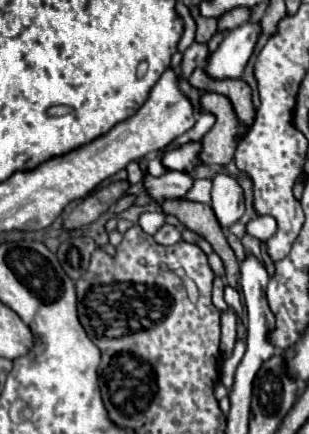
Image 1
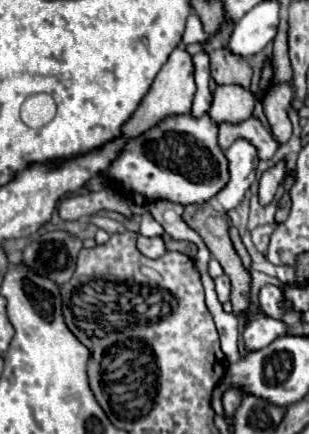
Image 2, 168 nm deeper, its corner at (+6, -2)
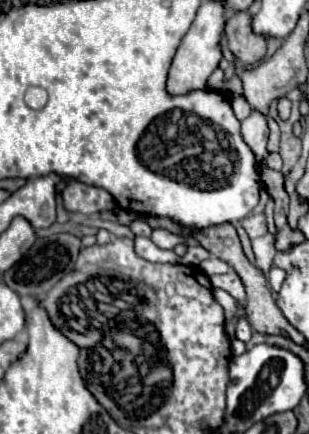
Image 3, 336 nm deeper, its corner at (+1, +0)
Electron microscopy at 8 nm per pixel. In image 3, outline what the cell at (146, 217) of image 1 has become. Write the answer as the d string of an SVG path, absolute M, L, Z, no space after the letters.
M164 228L152 230L152 240L154 240L156 246L166 248L166 250L172 250L176 244L180 244L180 236L170 232L170 230L164 230Z

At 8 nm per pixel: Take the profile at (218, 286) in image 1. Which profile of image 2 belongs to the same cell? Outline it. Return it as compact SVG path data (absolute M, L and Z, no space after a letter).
M225 274L215 278L215 288L217 288L219 302L227 302L229 300L229 292L231 292L231 282L229 282L229 278Z

